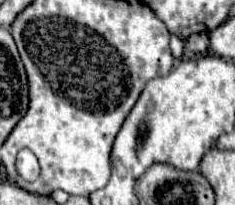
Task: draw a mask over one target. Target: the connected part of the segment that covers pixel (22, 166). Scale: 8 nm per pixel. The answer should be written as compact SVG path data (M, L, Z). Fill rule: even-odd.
M28 149L18 153L16 169L22 177L38 177L40 175L40 165L36 163L36 155L32 155L32 151L28 151Z

